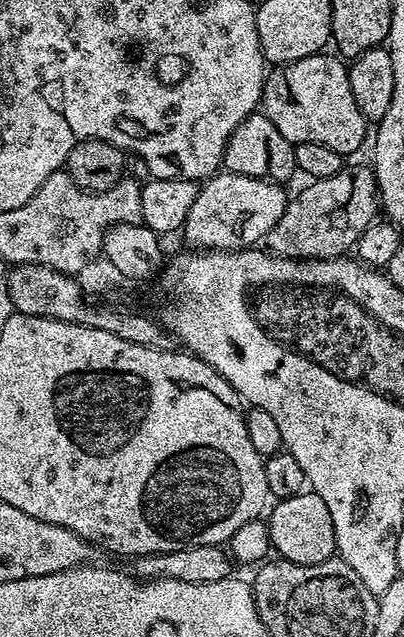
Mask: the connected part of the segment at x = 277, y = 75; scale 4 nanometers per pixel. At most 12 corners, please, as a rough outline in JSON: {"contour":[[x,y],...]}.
{"contour":[[307,56],[264,77],[262,111],[293,146],[348,158],[364,140],[345,61]]}

